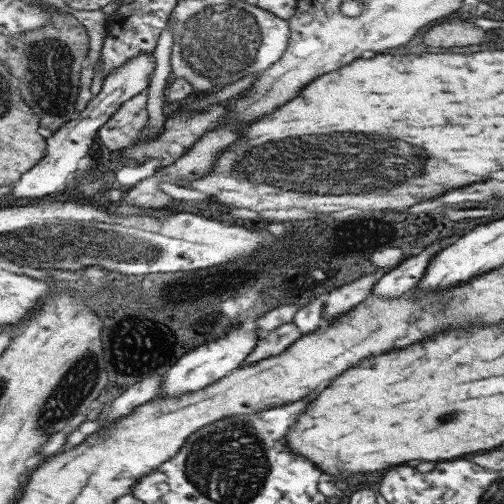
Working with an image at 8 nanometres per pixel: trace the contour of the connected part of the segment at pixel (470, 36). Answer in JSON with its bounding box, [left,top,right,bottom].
[423,20,495,48]

